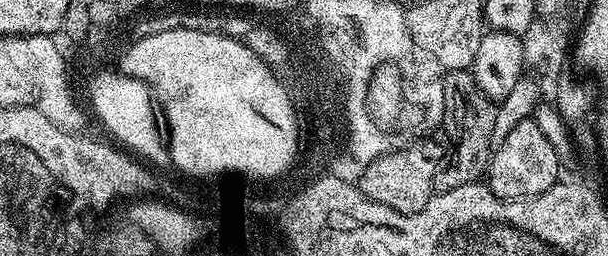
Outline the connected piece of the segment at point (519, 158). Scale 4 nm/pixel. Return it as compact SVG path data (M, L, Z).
M534 118L517 122L509 134L498 141L491 153L491 163L487 166L485 183L497 198L502 200L527 200L531 196L539 196L553 185L560 183L559 168L561 162L549 146L549 138L541 134Z

